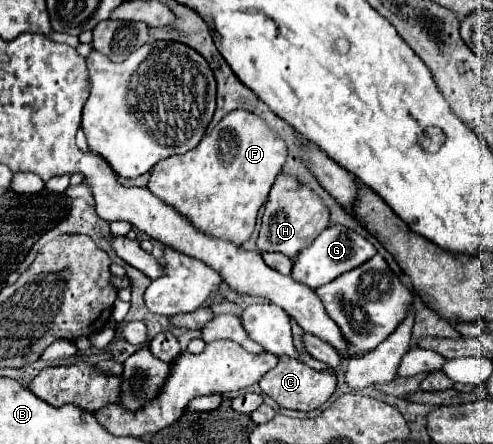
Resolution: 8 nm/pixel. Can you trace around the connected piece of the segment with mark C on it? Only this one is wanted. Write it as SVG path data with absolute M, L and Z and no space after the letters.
M279 356L279 364L259 380L261 390L269 398L273 398L281 408L303 410L303 412L317 410L323 402L327 402L329 396L335 392L335 384L337 384L335 374L317 372L317 370L309 368L307 364L303 364L301 360L291 358L291 356Z

